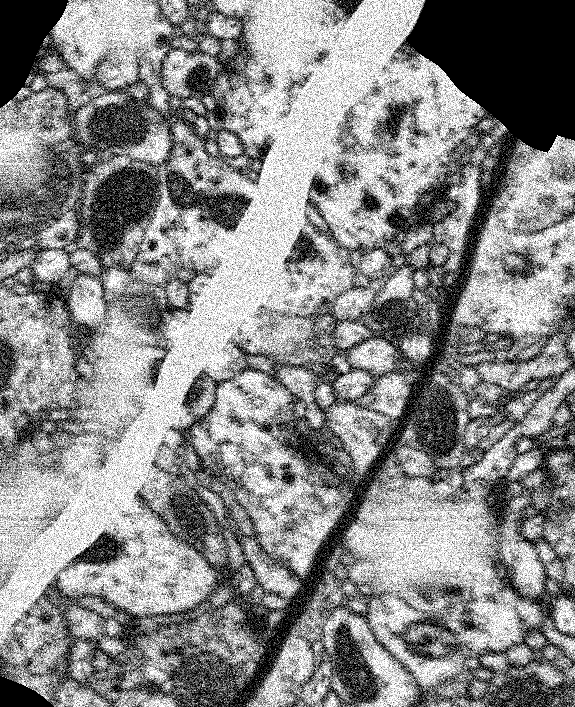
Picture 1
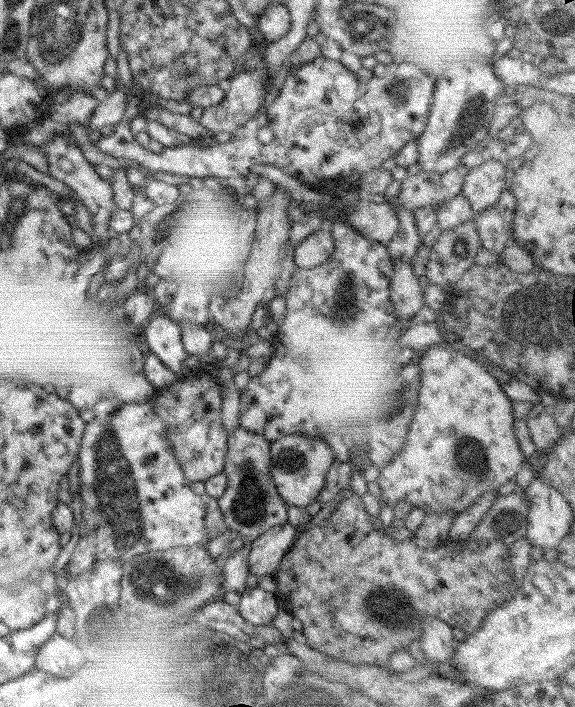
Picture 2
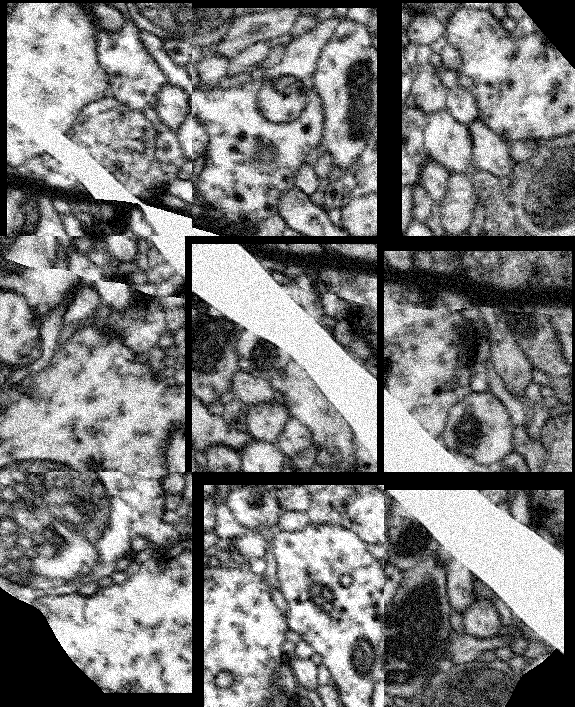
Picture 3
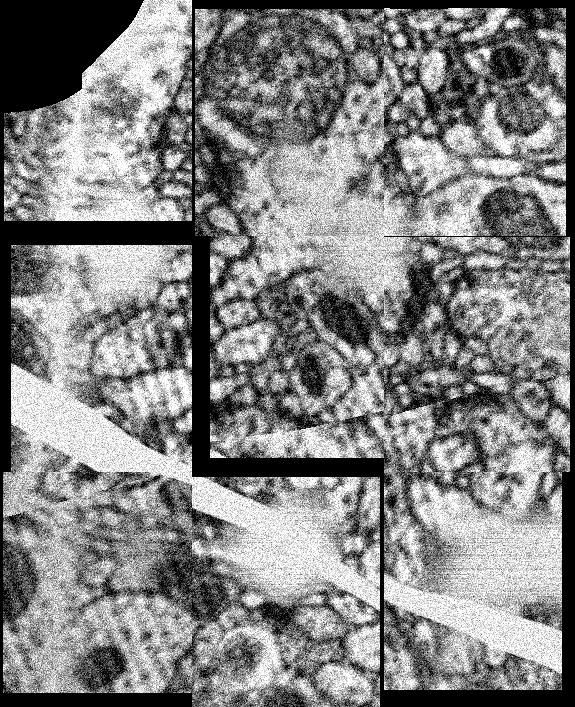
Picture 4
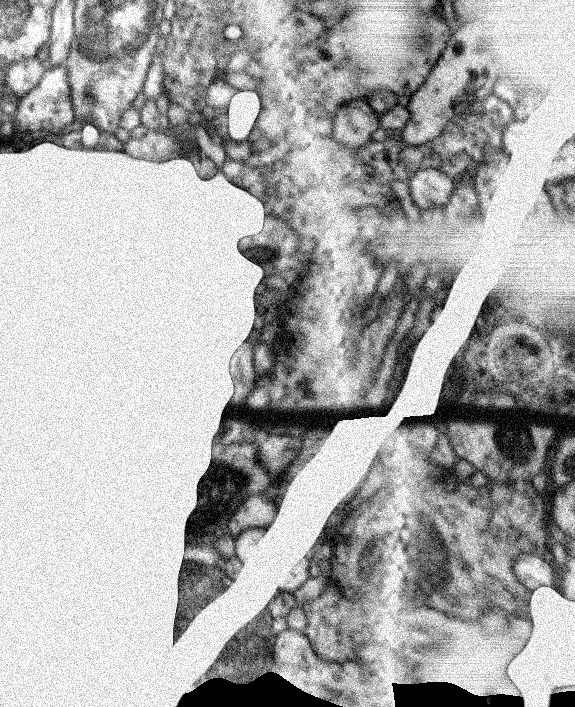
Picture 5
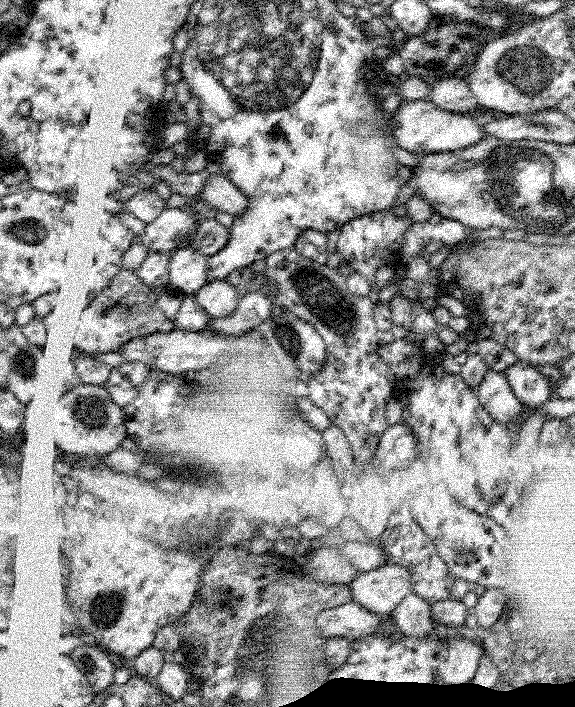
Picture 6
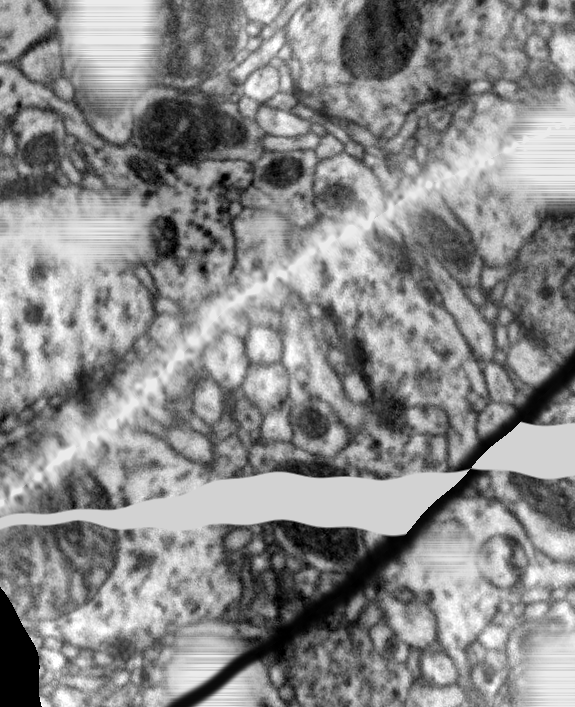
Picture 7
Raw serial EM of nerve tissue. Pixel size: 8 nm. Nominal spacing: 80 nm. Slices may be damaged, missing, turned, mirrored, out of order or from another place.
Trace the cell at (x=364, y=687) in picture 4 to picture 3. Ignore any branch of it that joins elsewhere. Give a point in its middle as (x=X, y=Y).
(x=490, y=151)

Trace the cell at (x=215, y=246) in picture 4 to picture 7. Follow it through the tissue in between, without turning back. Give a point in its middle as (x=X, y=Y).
(x=207, y=401)

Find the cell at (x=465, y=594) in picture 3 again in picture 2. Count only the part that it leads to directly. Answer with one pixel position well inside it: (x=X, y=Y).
(x=267, y=552)

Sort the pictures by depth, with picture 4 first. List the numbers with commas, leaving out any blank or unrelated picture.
4, 5, 6, 3, 7, 1, 2

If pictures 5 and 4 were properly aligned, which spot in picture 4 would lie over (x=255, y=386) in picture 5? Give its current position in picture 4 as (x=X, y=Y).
(x=176, y=413)

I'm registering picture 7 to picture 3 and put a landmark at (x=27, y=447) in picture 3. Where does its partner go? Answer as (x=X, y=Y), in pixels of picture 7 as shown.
(x=111, y=594)

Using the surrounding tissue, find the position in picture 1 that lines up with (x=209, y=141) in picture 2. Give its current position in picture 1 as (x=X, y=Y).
(x=498, y=493)

